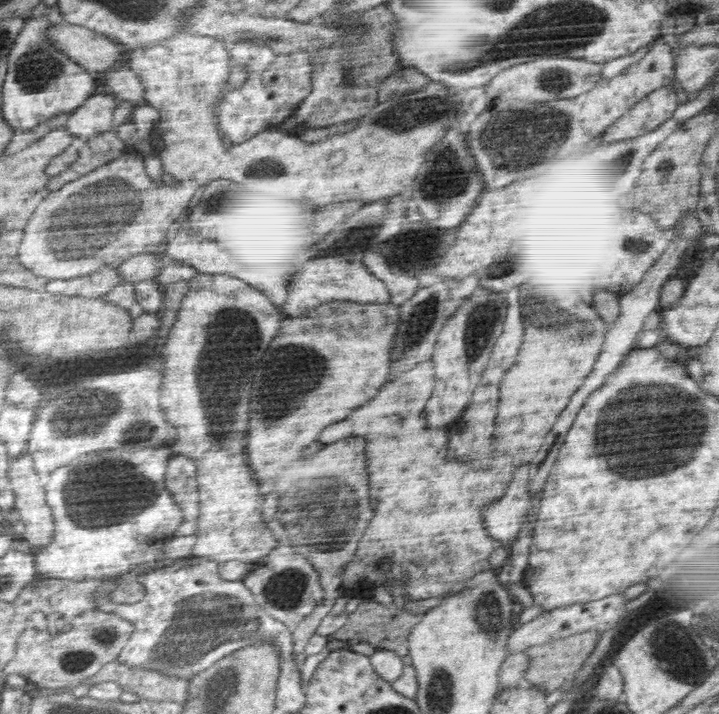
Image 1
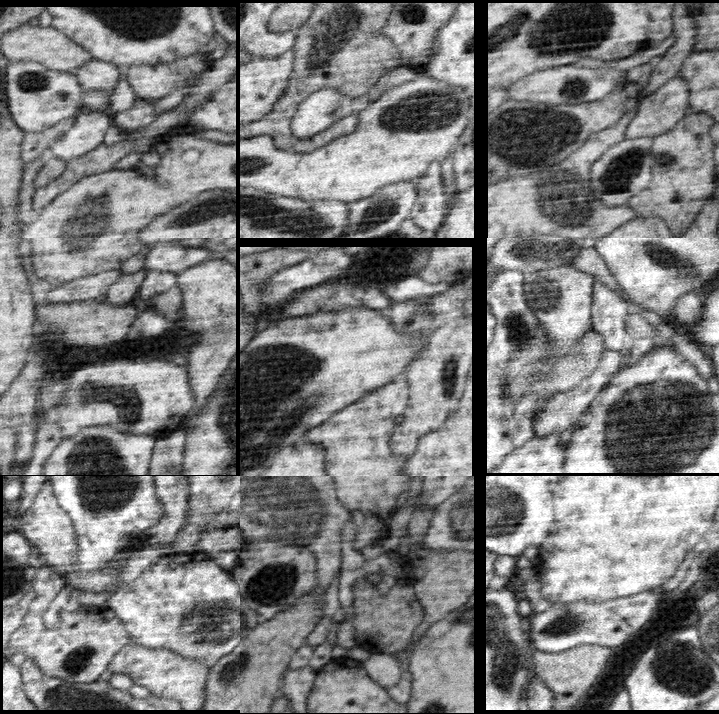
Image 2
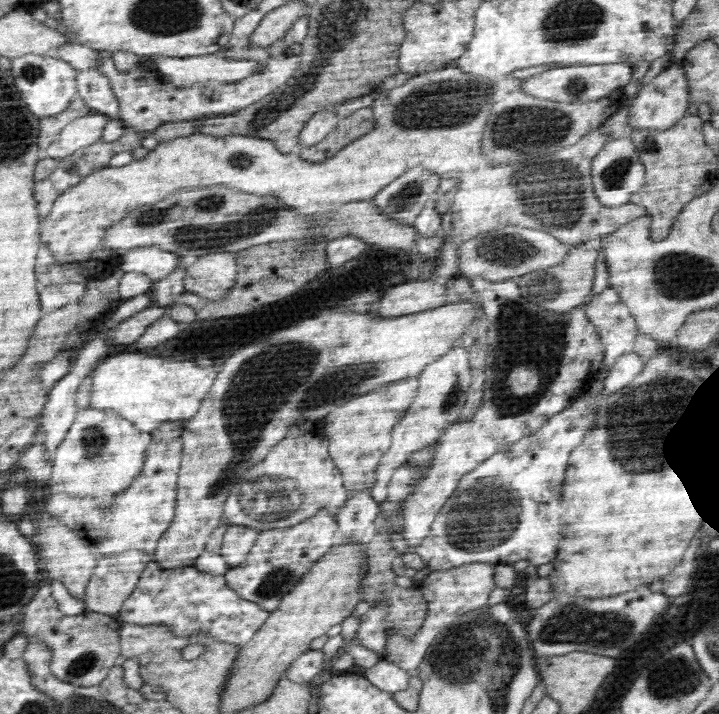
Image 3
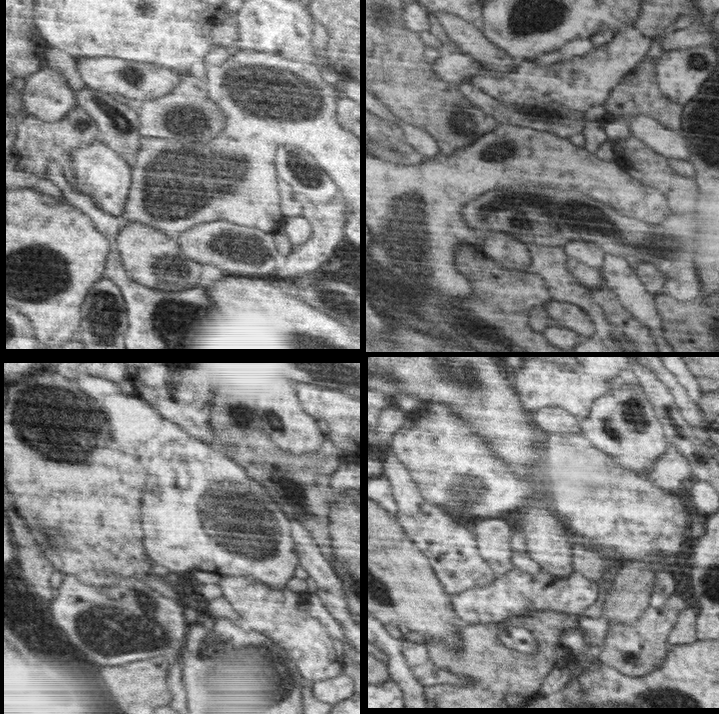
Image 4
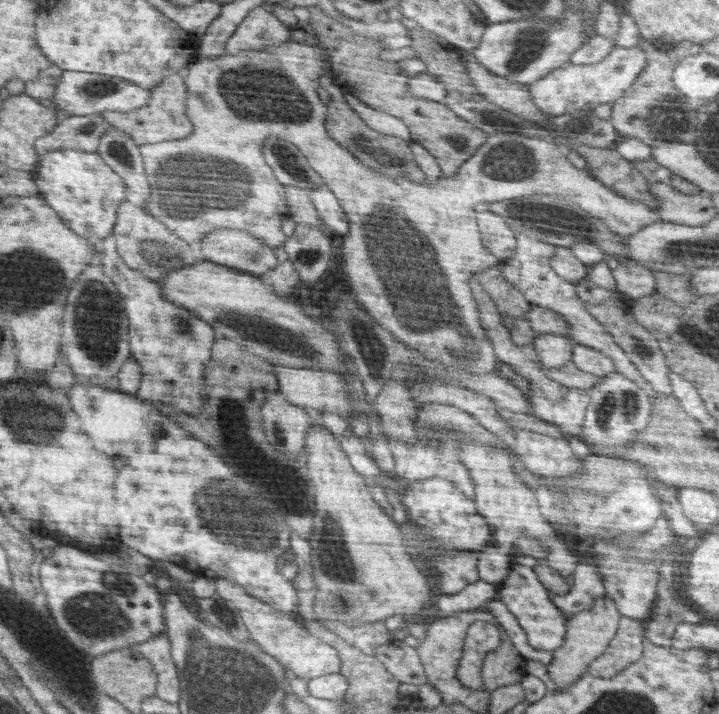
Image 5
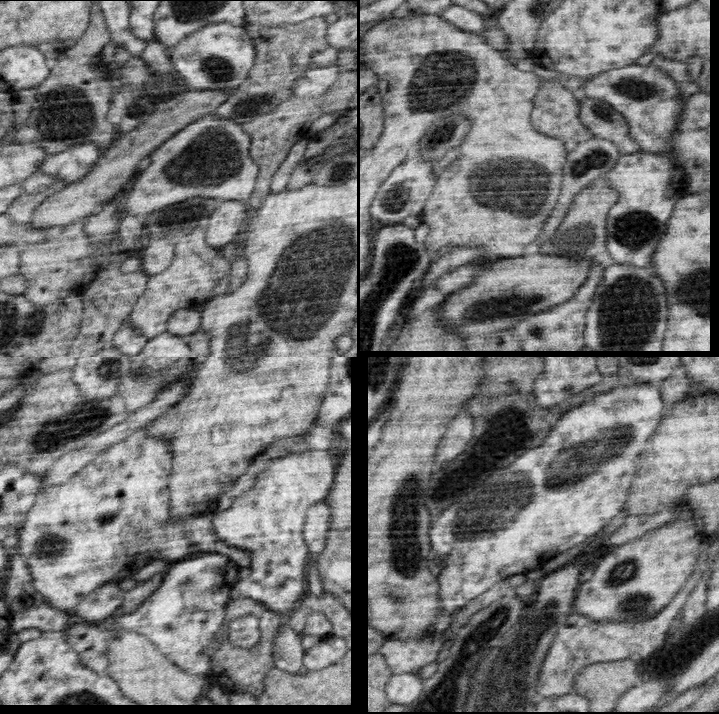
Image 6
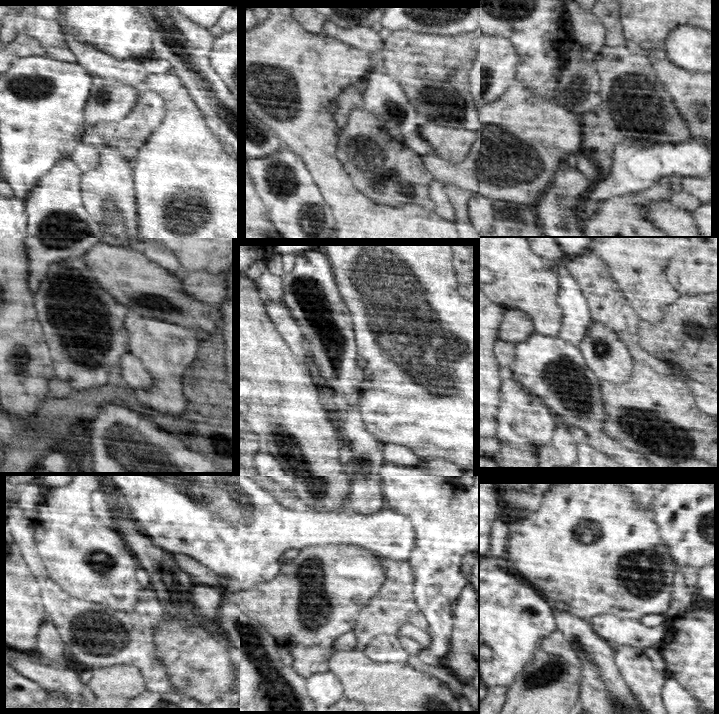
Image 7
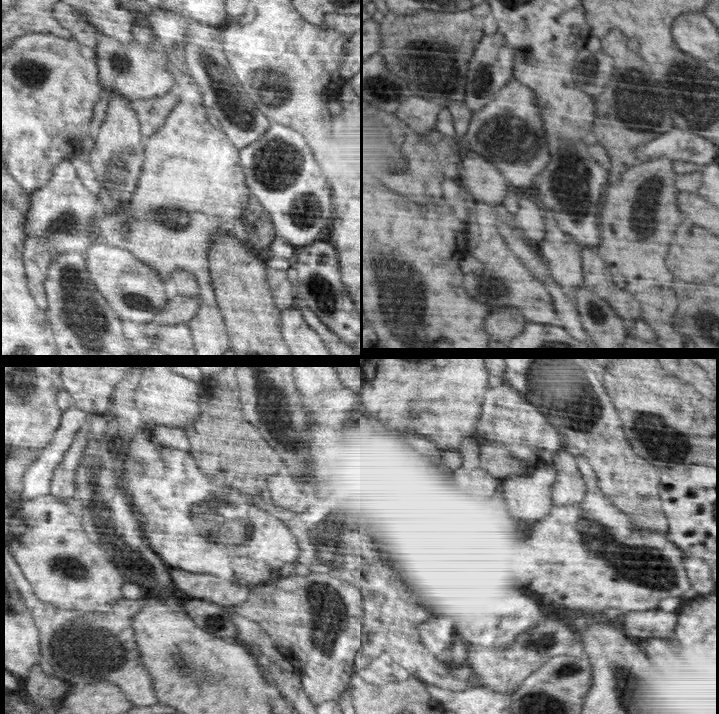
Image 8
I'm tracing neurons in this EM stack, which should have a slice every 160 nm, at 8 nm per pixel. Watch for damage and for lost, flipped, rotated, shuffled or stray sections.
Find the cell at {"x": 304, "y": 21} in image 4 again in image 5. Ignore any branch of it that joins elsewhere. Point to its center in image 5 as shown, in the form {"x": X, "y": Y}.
{"x": 262, "y": 29}

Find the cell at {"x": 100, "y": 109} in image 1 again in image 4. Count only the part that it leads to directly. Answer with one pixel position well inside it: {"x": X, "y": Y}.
{"x": 671, "y": 144}

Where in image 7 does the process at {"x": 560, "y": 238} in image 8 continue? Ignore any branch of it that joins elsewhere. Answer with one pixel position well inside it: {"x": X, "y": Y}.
{"x": 577, "y": 317}

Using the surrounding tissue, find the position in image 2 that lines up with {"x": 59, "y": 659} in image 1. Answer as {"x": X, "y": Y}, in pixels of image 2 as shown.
{"x": 56, "y": 655}

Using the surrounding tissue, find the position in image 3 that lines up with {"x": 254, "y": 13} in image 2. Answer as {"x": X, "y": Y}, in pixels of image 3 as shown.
{"x": 259, "y": 11}

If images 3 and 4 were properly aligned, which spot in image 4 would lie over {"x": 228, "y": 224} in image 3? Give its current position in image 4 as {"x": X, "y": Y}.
{"x": 496, "y": 218}

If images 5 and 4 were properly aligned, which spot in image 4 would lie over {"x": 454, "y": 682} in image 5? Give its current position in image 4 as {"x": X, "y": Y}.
{"x": 460, "y": 685}

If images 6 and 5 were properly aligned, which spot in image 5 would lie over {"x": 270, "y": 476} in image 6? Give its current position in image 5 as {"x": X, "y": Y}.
{"x": 438, "y": 497}

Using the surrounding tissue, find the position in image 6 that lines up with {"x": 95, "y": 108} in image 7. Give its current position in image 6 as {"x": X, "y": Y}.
{"x": 604, "y": 110}

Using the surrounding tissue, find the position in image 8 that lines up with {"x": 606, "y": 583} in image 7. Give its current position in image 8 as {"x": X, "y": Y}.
{"x": 620, "y": 572}

